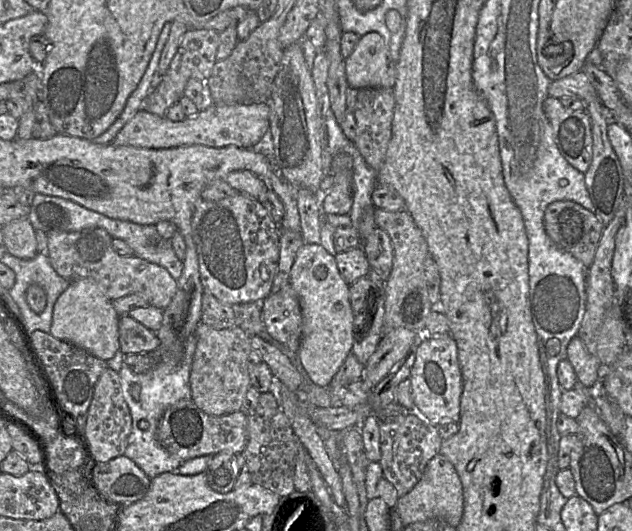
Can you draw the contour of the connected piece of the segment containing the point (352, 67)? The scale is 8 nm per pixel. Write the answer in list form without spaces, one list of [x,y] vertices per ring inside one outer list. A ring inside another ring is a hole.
[[[379,33],[361,37],[353,53],[345,59],[349,87],[393,88],[396,82],[396,63],[391,59],[388,45]]]

